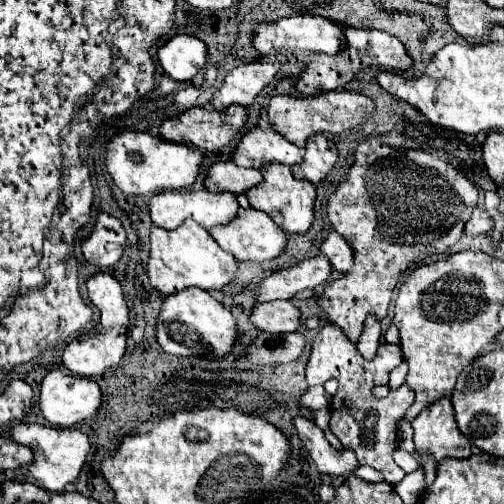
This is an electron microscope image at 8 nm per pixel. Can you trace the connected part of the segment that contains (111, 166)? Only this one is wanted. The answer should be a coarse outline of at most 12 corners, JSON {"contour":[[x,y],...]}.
{"contour":[[124,130],[106,170],[132,196],[184,190],[202,152]]}

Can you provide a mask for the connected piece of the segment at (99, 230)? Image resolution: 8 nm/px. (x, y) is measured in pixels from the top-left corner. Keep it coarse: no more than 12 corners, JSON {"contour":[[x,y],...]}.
{"contour":[[98,212],[82,256],[102,270],[122,258],[126,232]]}

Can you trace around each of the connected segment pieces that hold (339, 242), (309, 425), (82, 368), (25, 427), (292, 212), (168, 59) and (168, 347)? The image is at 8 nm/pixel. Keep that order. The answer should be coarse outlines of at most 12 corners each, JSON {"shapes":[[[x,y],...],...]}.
{"shapes":[[[338,232],[320,244],[334,270],[352,268],[352,250]],[[296,416],[302,444],[318,472],[352,474],[358,460],[352,450],[336,452],[324,432]],[[106,272],[86,280],[100,322],[72,340],[62,364],[90,378],[118,366],[128,306]],[[18,422],[28,470],[50,492],[74,482],[90,452],[76,428]],[[264,164],[246,192],[284,232],[314,222],[314,184],[290,166]],[[176,34],[158,48],[164,74],[184,82],[206,64],[196,36]],[[200,288],[164,298],[156,338],[174,356],[226,356],[228,308]]]}

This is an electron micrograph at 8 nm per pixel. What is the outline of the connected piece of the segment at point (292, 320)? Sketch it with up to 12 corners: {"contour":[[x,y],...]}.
{"contour":[[290,300],[252,308],[260,332],[286,334],[300,328],[300,310]]}

